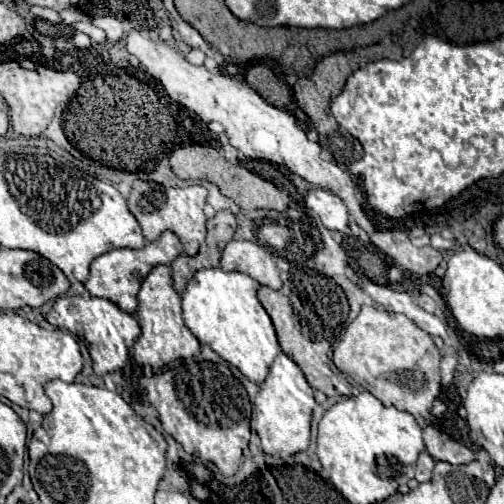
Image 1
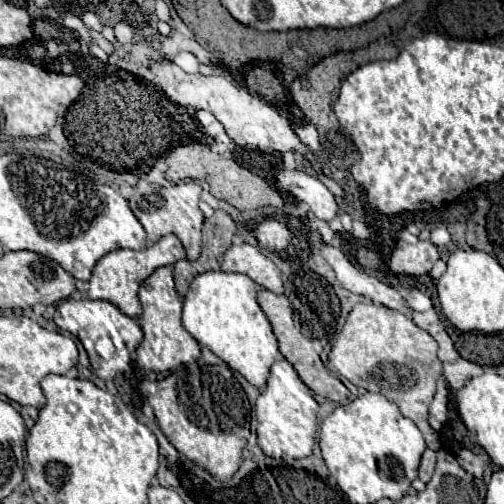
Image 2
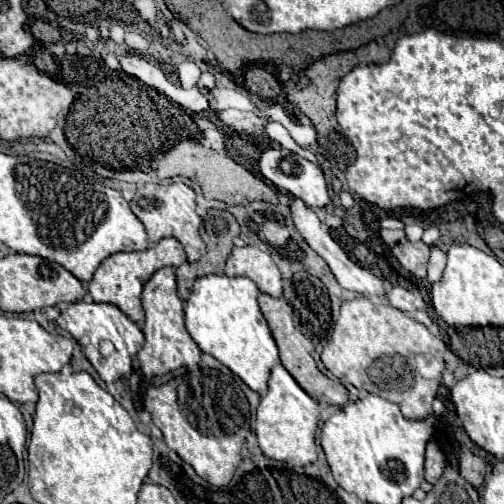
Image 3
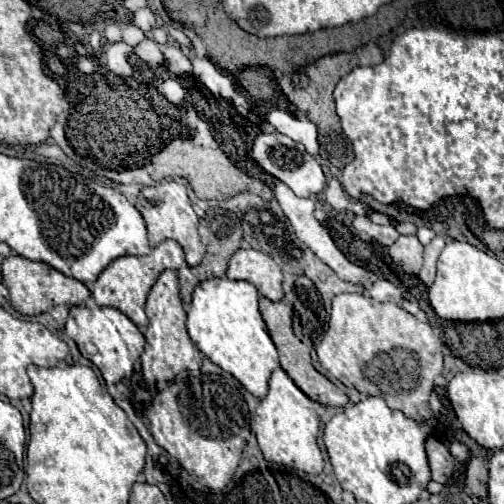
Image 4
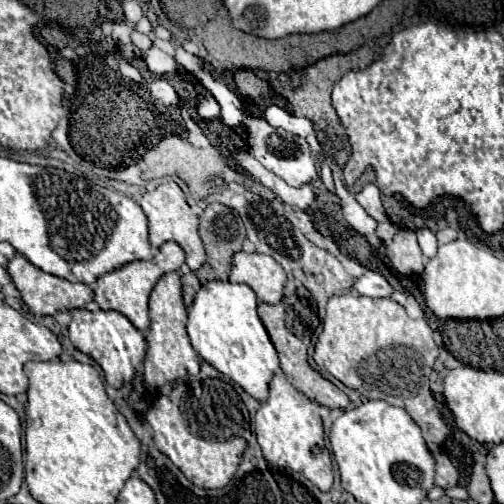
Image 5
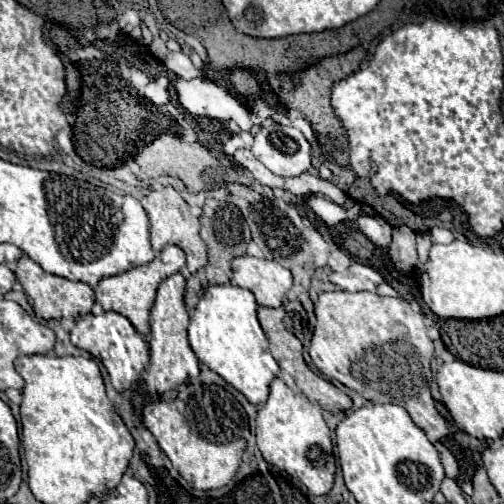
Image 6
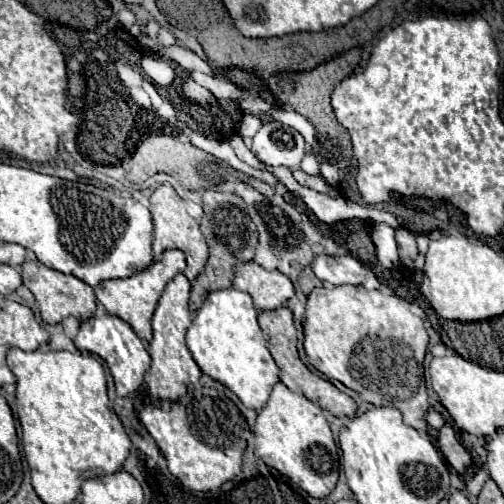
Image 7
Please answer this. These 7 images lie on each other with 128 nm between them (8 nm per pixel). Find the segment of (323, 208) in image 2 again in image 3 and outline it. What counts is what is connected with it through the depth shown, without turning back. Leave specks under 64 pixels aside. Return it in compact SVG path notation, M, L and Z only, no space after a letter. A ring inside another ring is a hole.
M278 144L268 146L268 148L262 150L262 154L258 158L258 166L260 166L260 172L264 174L266 180L270 180L274 186L290 192L292 196L304 200L312 208L316 208L316 206L322 208L322 206L328 206L332 202L330 192L328 192L328 182L326 182L322 170L314 162L310 162L310 160L278 146Z

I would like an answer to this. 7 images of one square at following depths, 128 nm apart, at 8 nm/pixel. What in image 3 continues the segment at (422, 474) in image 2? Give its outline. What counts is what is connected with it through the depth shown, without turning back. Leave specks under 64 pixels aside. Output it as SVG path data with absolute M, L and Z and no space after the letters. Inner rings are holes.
M430 442L426 446L426 480L430 484L436 484L444 472L444 466L446 466L444 454L440 452L440 448L434 442Z

